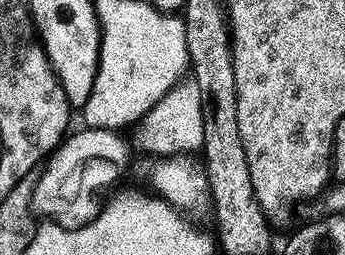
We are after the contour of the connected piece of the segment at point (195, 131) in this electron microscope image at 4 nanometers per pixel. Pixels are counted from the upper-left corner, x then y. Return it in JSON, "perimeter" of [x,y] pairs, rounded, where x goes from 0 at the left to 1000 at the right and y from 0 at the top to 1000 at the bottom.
{"perimeter":[[[530,302],[516,314],[429,443],[386,486],[391,580],[426,592],[435,616],[490,616],[499,608],[533,608],[542,600],[583,596],[591,553],[588,447],[583,439],[580,353],[568,318],[554,302]]]}

